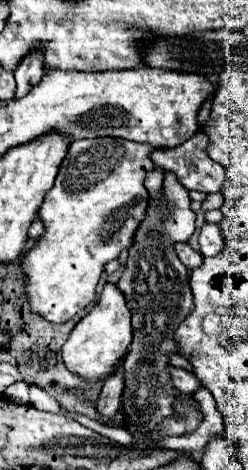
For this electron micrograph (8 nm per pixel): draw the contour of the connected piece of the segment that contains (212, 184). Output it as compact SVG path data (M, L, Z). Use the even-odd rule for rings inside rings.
M196 132L190 140L176 148L158 148L152 152L152 162L164 170L176 172L178 180L188 190L204 194L218 192L224 182L224 170L206 154L206 136Z

